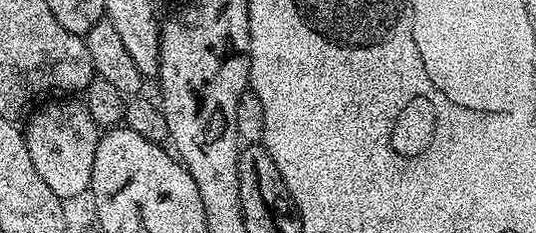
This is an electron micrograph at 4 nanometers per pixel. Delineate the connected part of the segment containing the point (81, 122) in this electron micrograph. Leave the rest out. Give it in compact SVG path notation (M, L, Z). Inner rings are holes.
M86 103L79 104L47 104L40 112L30 113L31 121L25 124L25 135L29 146L29 158L33 158L33 167L37 169L37 174L41 174L41 179L49 185L49 190L57 194L59 199L70 202L74 196L79 196L88 191L93 178L93 158L97 154L101 129L95 125L93 118L89 114Z

